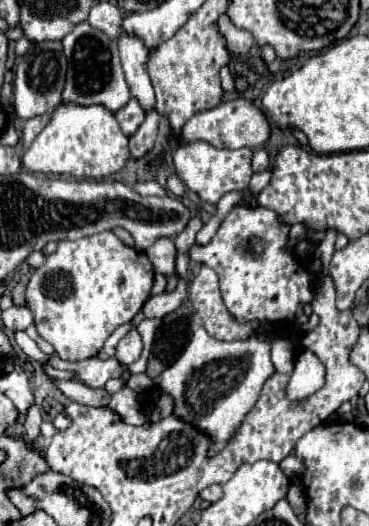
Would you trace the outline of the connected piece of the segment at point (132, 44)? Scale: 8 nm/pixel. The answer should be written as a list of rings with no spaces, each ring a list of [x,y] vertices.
[[[122,33],[118,37],[118,49],[132,97],[136,97],[146,111],[154,109],[154,89],[148,75],[148,59],[152,49],[146,47],[138,35],[128,33]]]

